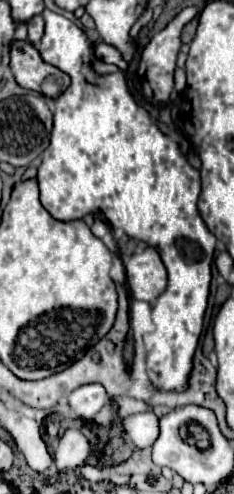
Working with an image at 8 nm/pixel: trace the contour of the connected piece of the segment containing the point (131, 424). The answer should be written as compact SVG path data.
M140 413L140 415L132 415L124 421L120 421L120 427L116 427L116 423L110 427L112 433L118 431L126 433L136 447L150 447L154 443L154 439L158 437L158 423L156 423L156 415L152 413Z

